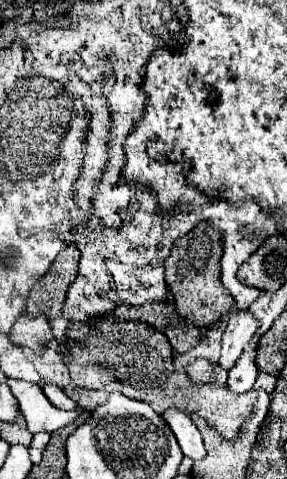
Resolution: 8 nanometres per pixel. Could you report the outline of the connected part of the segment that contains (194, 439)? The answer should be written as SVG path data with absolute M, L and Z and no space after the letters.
M168 409L162 417L170 425L170 429L174 431L174 435L178 439L178 445L180 445L180 449L182 449L182 453L186 457L190 457L192 461L198 461L202 455L206 455L202 435L200 435L196 425L192 423L192 419L184 411Z

